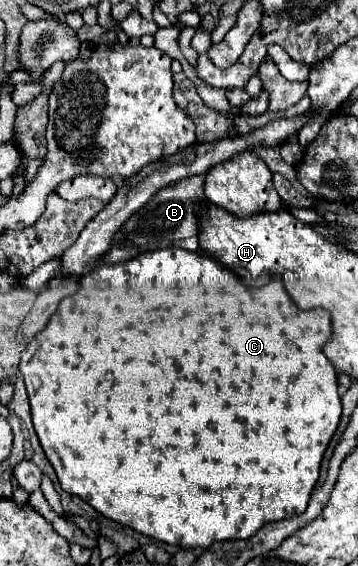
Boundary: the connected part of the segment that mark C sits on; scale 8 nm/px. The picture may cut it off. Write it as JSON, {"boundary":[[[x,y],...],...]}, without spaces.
{"boundary":[[[169,246],[163,250],[153,250],[147,254],[139,254],[131,260],[119,262],[119,264],[103,264],[97,266],[91,274],[85,274],[79,280],[79,290],[67,298],[63,298],[59,302],[59,308],[55,310],[55,314],[49,318],[49,324],[43,332],[37,334],[37,338],[25,348],[25,352],[21,354],[21,364],[19,370],[23,372],[23,379],[26,386],[27,394],[29,394],[29,404],[31,404],[31,416],[33,416],[33,426],[35,432],[39,436],[39,442],[45,450],[47,460],[51,462],[51,466],[57,472],[59,484],[65,492],[81,496],[87,504],[91,504],[97,512],[101,512],[105,518],[111,518],[127,528],[133,528],[149,538],[167,542],[167,544],[175,544],[181,548],[209,548],[213,542],[219,540],[231,540],[231,538],[249,538],[251,534],[255,534],[261,526],[265,526],[267,522],[277,522],[283,518],[291,518],[295,514],[301,514],[307,508],[311,490],[315,486],[315,482],[319,480],[319,468],[321,468],[321,460],[323,454],[331,442],[333,432],[337,430],[339,418],[341,418],[341,398],[337,394],[337,372],[333,368],[333,364],[329,362],[329,358],[323,354],[323,344],[329,340],[331,336],[331,316],[327,310],[323,308],[313,308],[313,310],[299,310],[293,300],[289,298],[289,294],[283,288],[281,280],[271,280],[265,286],[260,288],[243,288],[243,282],[239,282],[239,278],[235,278],[235,274],[231,274],[231,270],[227,270],[225,266],[219,266],[219,262],[211,260],[209,256],[197,254],[197,252],[189,252],[183,250],[179,246]]]}

